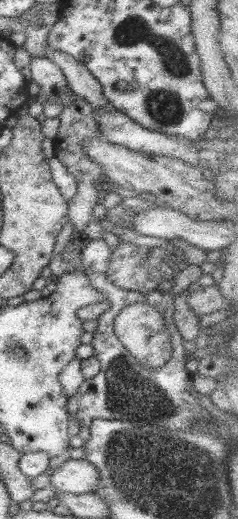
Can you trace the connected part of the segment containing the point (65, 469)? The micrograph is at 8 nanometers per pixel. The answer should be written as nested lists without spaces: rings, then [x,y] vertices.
[[[70,458],[55,470],[52,474],[51,484],[56,490],[64,493],[80,495],[84,493],[97,493],[101,488],[100,472],[96,466],[88,461]]]

